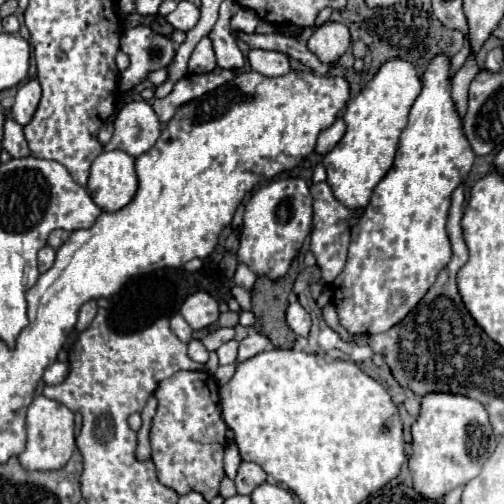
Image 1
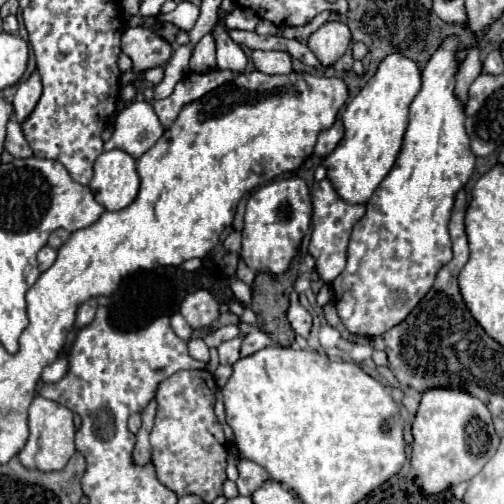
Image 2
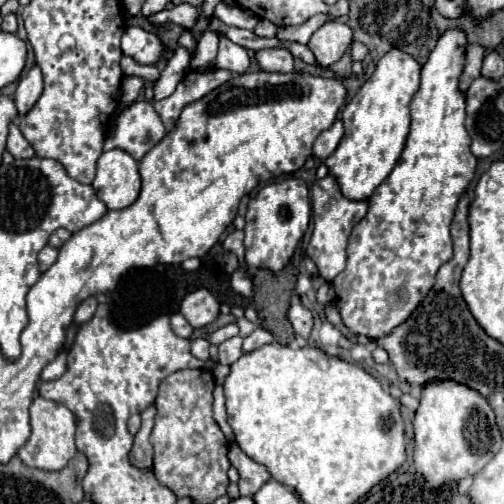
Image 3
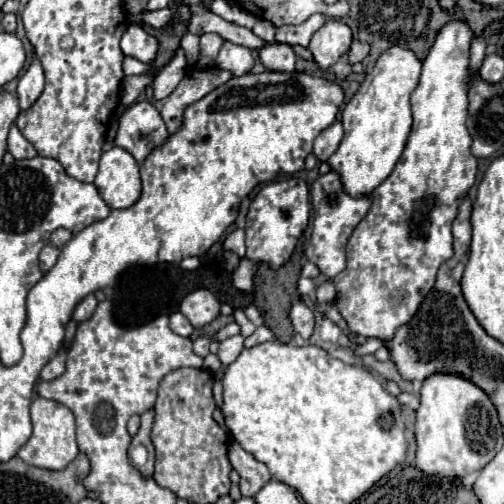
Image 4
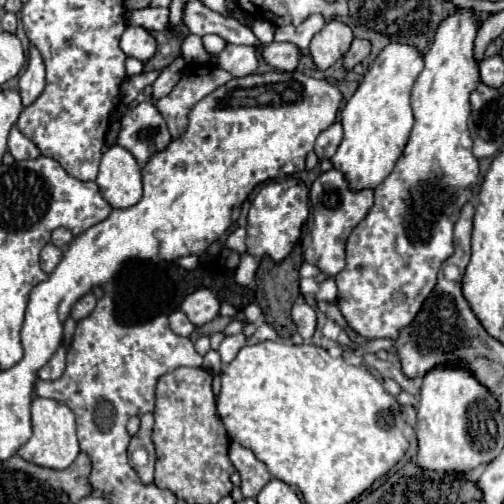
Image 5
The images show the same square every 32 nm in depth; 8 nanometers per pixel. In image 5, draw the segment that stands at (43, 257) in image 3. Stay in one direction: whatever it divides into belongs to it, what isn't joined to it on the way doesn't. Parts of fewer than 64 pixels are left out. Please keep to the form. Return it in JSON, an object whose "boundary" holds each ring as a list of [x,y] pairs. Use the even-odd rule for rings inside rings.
{"boundary":[[[46,244],[46,246],[42,248],[40,262],[42,262],[42,270],[44,270],[46,274],[50,274],[50,272],[60,264],[60,260],[62,260],[62,250],[60,250],[58,246]]]}

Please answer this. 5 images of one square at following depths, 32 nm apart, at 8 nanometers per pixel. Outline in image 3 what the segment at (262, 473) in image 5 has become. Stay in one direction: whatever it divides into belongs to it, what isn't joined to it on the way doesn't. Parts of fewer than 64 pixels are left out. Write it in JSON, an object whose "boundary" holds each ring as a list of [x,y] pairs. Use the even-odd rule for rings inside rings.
{"boundary":[[[230,444],[228,458],[230,458],[230,464],[240,472],[238,486],[242,496],[254,496],[270,480],[270,472],[266,470],[266,466],[246,456],[238,444]]]}

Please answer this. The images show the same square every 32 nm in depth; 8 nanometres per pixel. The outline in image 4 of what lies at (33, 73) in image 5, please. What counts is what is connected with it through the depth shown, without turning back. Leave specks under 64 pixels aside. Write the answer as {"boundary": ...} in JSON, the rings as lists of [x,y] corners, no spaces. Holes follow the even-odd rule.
{"boundary":[[[34,54],[32,64],[28,66],[26,74],[20,76],[20,82],[18,82],[16,94],[18,94],[18,100],[20,100],[20,108],[22,110],[30,108],[38,100],[42,90],[44,90],[44,68],[42,68],[38,56]]]}

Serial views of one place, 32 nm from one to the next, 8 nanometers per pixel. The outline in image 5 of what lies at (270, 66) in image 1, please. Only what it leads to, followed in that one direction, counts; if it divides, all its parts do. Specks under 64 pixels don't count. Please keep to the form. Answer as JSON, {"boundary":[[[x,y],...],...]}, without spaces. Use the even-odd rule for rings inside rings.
{"boundary":[[[272,42],[268,48],[262,50],[264,60],[274,66],[276,70],[284,70],[284,72],[292,72],[298,66],[300,60],[300,50],[296,44],[292,42]]]}

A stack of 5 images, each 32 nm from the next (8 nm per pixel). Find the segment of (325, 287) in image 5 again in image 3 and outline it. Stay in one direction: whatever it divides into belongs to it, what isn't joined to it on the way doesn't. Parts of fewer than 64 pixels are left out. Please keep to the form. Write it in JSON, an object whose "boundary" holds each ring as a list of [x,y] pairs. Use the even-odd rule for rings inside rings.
{"boundary":[[[324,282],[324,284],[318,288],[316,298],[318,298],[318,304],[330,304],[330,302],[334,302],[336,294],[334,294],[332,284],[330,284],[330,282]]]}

